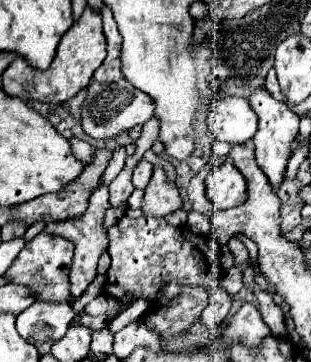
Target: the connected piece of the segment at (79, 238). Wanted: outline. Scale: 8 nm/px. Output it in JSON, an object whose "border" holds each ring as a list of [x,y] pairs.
{"border":[[[98,184],[92,190],[92,196],[88,200],[88,212],[84,212],[84,216],[78,216],[76,220],[58,220],[58,222],[48,222],[44,232],[48,234],[58,234],[64,236],[65,239],[74,242],[76,250],[74,250],[74,264],[70,270],[70,282],[72,282],[72,298],[80,298],[84,294],[84,290],[88,288],[88,284],[94,280],[96,276],[96,262],[100,252],[108,246],[108,234],[102,228],[102,218],[104,218],[104,210],[108,208],[108,188],[104,184]]]}

